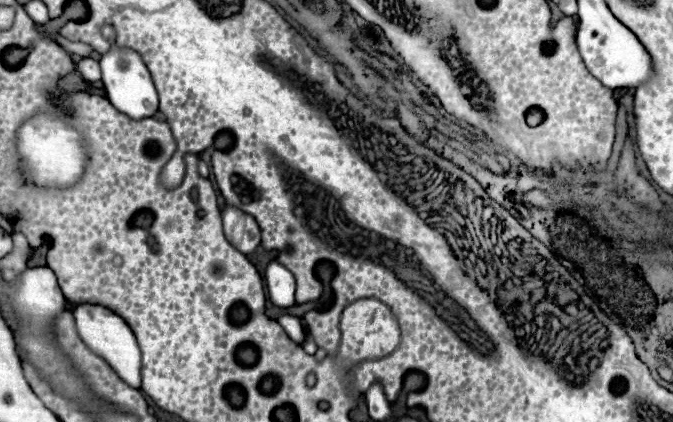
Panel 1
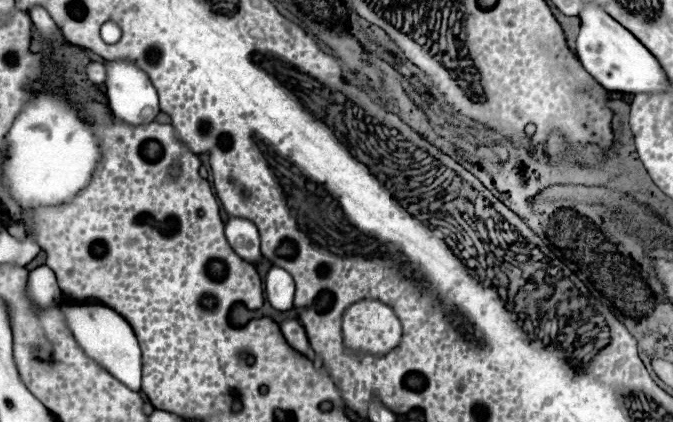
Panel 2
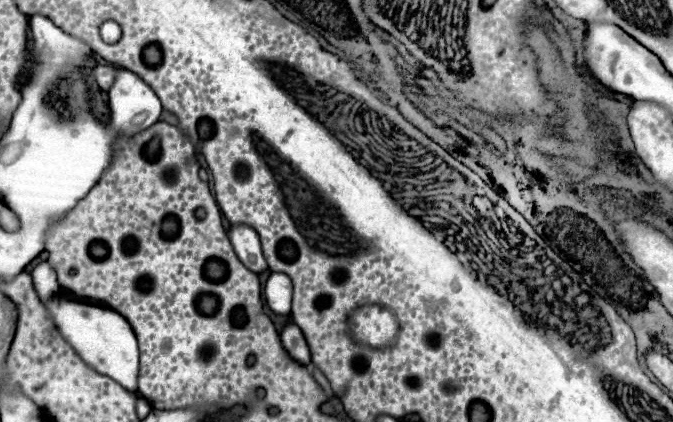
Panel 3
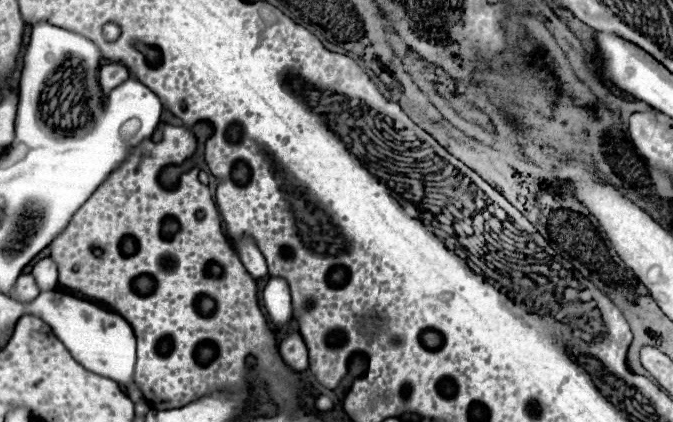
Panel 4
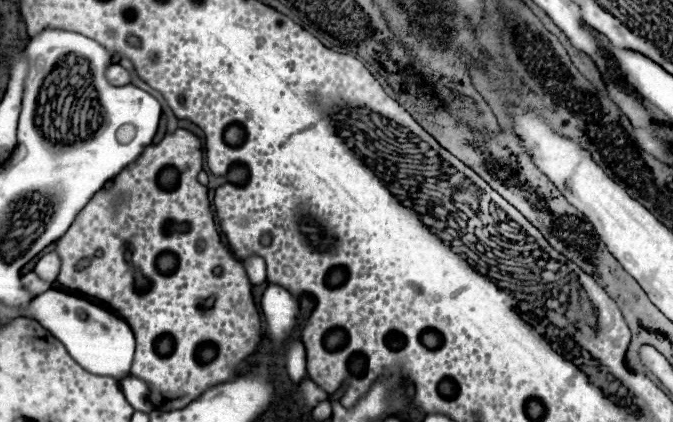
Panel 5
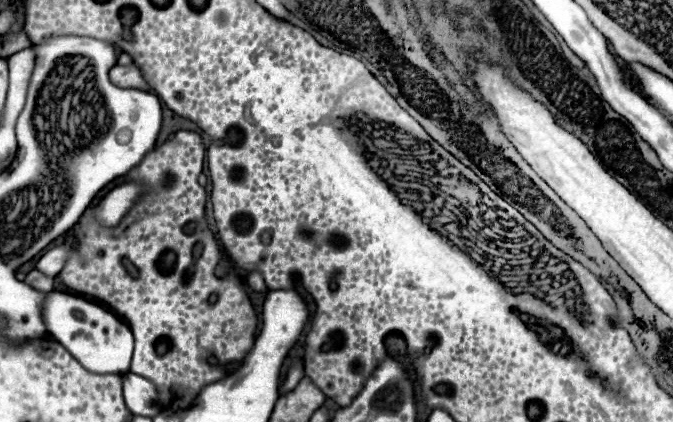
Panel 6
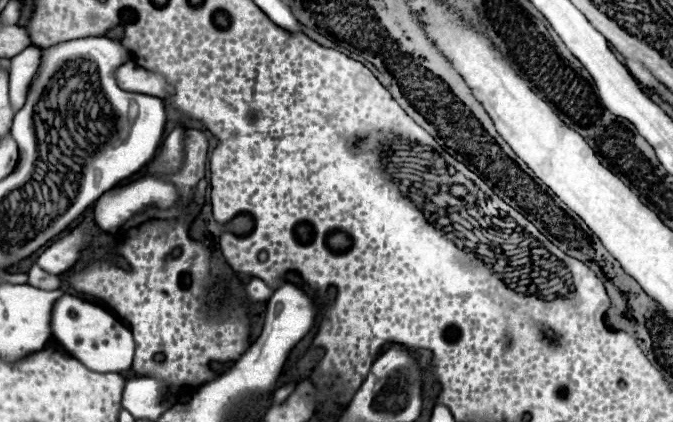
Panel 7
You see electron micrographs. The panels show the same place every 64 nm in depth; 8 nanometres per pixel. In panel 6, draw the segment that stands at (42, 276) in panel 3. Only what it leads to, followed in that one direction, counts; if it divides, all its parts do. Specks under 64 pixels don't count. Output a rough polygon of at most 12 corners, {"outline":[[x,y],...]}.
{"outline":[[72,242],[54,246],[36,268],[54,278],[64,268]]}

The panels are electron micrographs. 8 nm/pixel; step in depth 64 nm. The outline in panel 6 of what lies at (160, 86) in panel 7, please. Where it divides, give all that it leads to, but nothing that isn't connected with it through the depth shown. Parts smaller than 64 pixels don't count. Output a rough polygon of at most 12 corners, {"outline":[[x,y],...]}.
{"outline":[[134,64],[114,66],[110,80],[122,88],[154,92]]}

